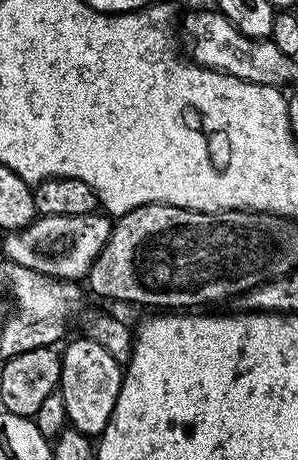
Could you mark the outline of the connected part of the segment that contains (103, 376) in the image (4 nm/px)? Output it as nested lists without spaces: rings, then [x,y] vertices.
[[[79,337],[68,348],[63,348],[60,356],[60,386],[62,401],[66,401],[66,417],[75,431],[89,437],[104,434],[106,425],[110,425],[110,417],[114,413],[114,405],[118,405],[118,393],[122,389],[124,371],[114,357],[98,341],[87,337]]]

